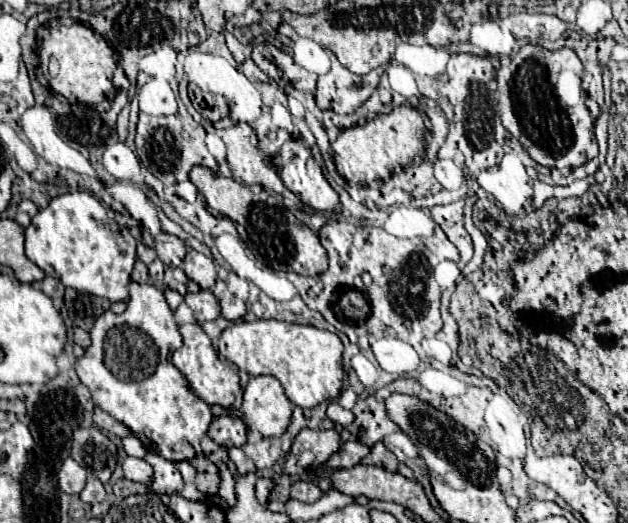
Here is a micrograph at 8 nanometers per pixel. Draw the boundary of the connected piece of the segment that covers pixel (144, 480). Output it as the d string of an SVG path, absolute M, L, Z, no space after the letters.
M127 456L123 462L123 472L125 472L125 478L141 484L151 484L151 478L153 478L153 468L141 458Z

